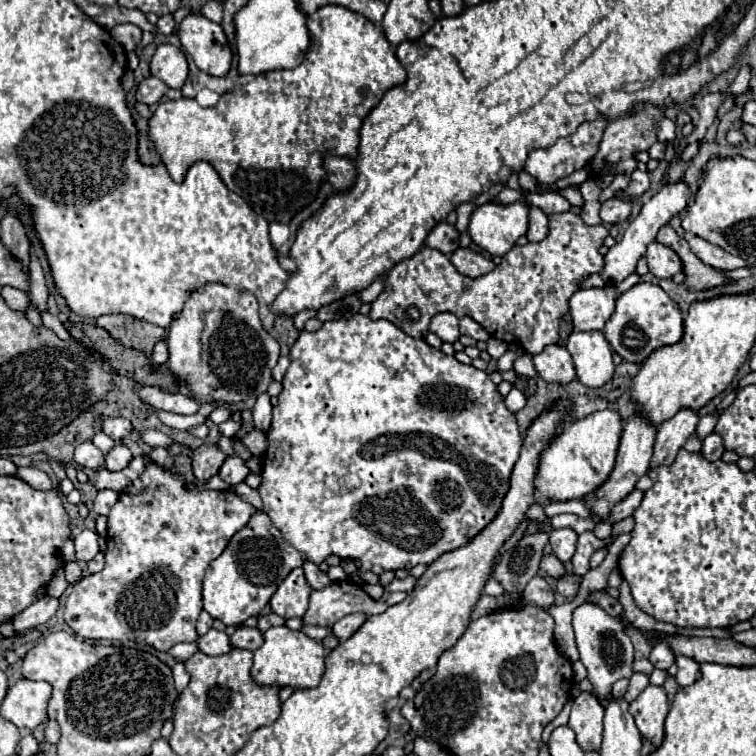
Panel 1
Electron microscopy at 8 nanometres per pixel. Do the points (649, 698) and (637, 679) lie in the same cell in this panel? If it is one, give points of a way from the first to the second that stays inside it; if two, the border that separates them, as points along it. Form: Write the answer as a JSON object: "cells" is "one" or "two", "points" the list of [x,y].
{"cells":"two","points":[[629,704],[649,684]]}

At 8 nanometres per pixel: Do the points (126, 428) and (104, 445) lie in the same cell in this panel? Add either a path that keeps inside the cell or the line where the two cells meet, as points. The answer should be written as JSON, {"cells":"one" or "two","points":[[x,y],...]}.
{"cells":"two","points":[[101,430],[104,433],[106,433],[106,435],[109,435],[112,439],[114,439],[115,442]]}

